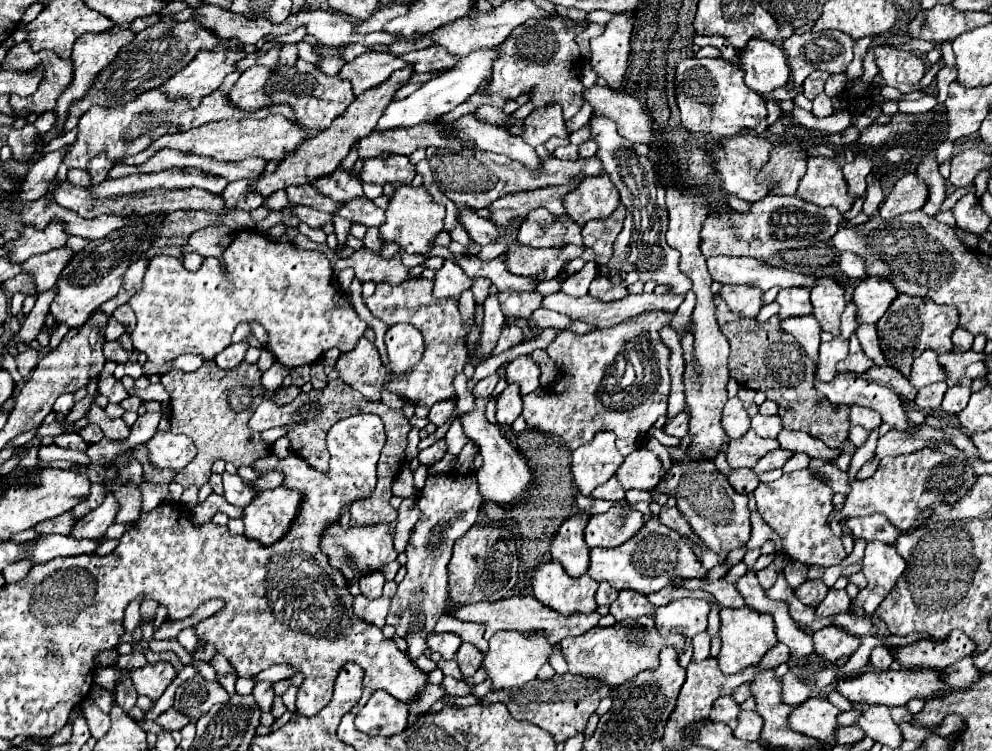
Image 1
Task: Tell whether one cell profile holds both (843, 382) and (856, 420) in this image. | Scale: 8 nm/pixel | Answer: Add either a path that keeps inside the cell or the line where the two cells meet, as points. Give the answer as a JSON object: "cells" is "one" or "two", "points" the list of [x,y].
{"cells":"two","points":[[848,407],[850,405],[857,404],[858,406],[866,406],[867,408],[873,409],[882,416],[882,422]]}

